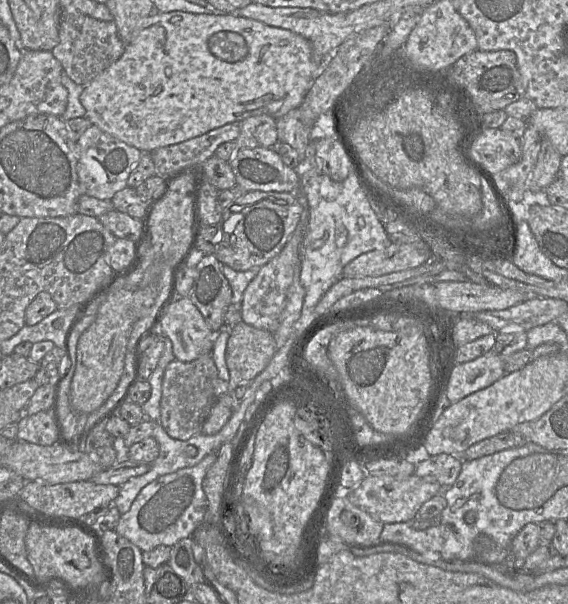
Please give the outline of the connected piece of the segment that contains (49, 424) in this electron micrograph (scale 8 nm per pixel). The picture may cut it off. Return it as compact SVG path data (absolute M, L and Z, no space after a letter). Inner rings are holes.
M50 410L23 416L18 425L16 440L49 446L57 443L55 423Z

